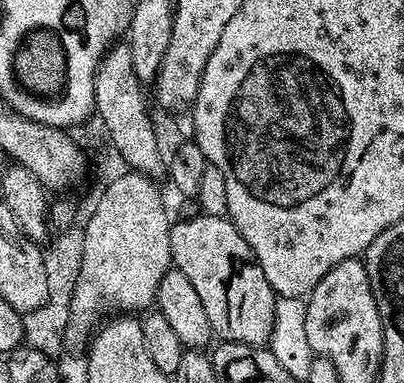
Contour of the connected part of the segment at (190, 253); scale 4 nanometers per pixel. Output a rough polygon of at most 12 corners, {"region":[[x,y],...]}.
{"region":[[226,216],[170,227],[223,342],[266,346],[274,289]]}

